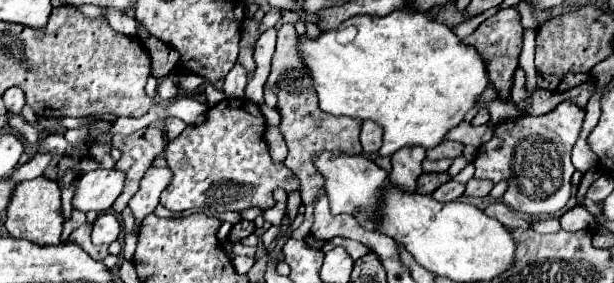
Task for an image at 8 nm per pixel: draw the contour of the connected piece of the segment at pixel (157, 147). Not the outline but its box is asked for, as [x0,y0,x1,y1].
[112,128,166,214]

